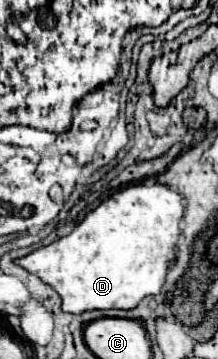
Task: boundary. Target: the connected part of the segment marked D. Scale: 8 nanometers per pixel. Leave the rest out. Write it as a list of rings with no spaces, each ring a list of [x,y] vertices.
[[[161,183],[127,184],[103,201],[97,209],[89,211],[85,219],[65,237],[55,243],[35,249],[23,259],[17,259],[23,269],[37,275],[43,283],[53,287],[61,297],[61,309],[65,313],[85,313],[93,309],[133,309],[141,299],[157,295],[165,285],[165,275],[171,261],[175,261],[175,245],[179,239],[179,221],[183,217],[183,197]]]

